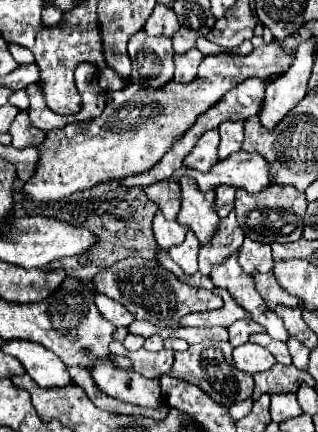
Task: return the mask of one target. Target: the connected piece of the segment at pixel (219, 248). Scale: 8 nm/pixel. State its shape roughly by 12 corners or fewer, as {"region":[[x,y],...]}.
{"region":[[230,212],[200,246],[200,272],[236,252],[244,232]]}

